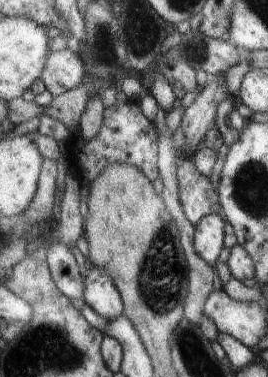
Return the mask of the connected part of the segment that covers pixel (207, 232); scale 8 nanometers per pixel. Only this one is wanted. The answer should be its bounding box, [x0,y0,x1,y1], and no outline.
[196,214,228,264]

